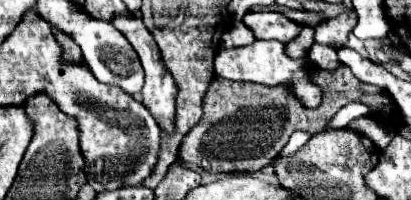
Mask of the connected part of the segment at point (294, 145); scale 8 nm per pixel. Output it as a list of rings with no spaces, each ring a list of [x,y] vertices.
[[[295,132],[291,138],[289,138],[289,142],[287,142],[287,146],[285,146],[285,150],[281,152],[281,154],[285,154],[285,156],[291,156],[291,154],[295,154],[307,140],[311,138],[311,134],[303,134],[303,132]]]

